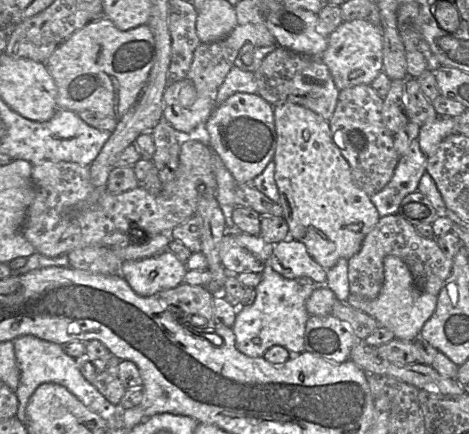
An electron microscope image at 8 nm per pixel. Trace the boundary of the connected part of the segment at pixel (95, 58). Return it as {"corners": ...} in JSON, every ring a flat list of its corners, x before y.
{"corners":[[107,17,88,22,63,41,46,60,45,65,57,86,58,108,80,112,94,110,119,120,137,100,155,61,155,40,148,24,120,30]]}

